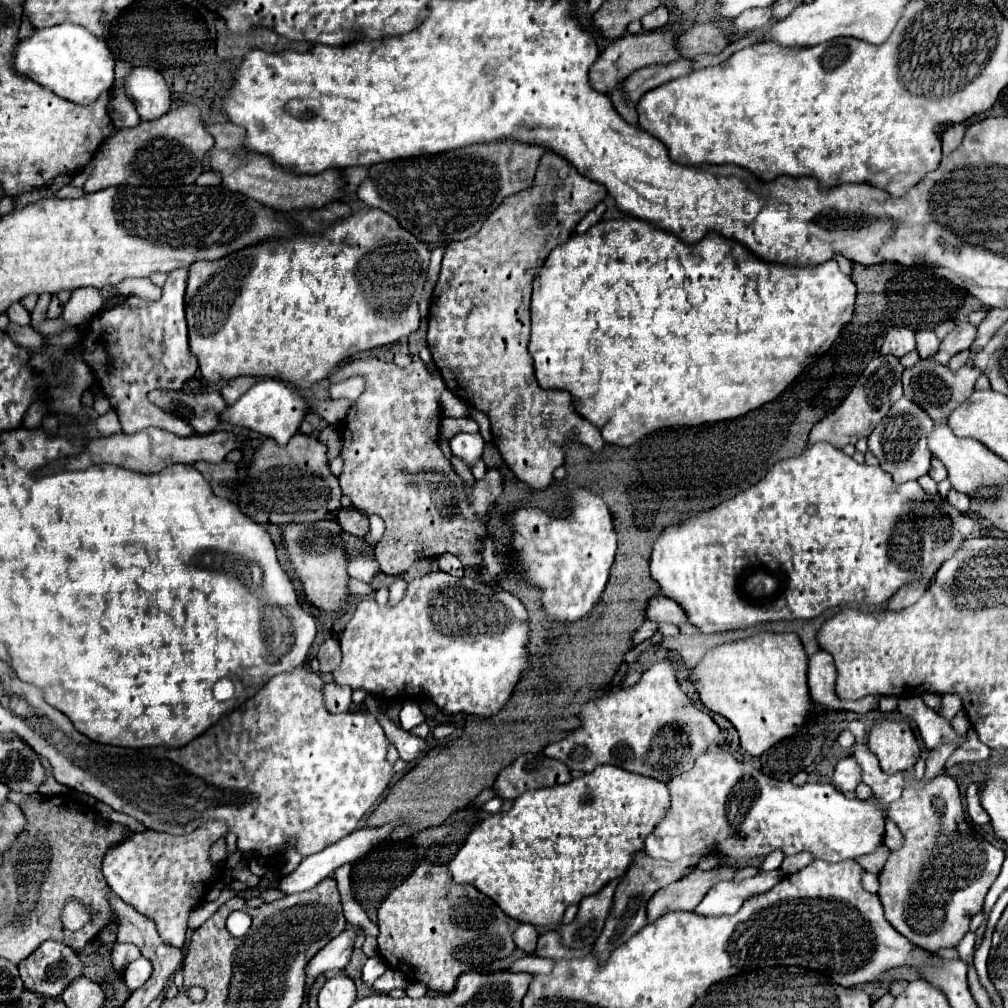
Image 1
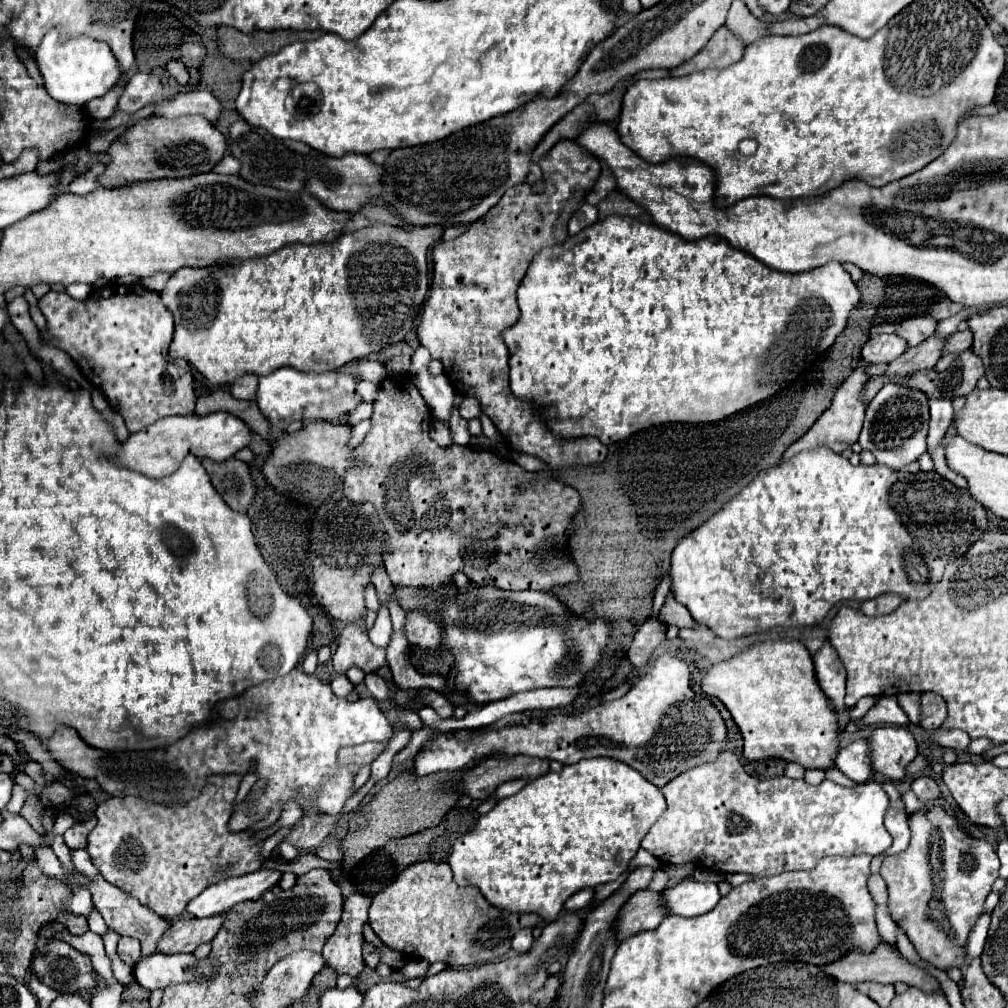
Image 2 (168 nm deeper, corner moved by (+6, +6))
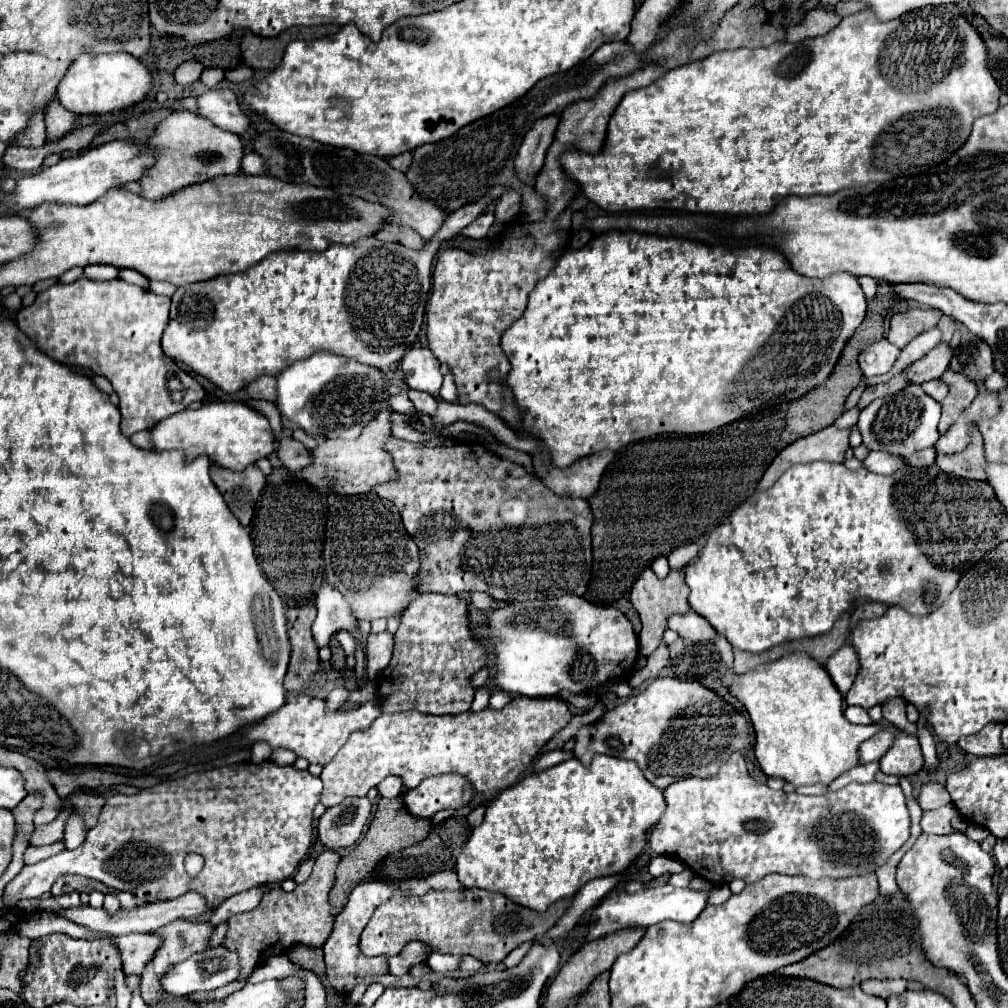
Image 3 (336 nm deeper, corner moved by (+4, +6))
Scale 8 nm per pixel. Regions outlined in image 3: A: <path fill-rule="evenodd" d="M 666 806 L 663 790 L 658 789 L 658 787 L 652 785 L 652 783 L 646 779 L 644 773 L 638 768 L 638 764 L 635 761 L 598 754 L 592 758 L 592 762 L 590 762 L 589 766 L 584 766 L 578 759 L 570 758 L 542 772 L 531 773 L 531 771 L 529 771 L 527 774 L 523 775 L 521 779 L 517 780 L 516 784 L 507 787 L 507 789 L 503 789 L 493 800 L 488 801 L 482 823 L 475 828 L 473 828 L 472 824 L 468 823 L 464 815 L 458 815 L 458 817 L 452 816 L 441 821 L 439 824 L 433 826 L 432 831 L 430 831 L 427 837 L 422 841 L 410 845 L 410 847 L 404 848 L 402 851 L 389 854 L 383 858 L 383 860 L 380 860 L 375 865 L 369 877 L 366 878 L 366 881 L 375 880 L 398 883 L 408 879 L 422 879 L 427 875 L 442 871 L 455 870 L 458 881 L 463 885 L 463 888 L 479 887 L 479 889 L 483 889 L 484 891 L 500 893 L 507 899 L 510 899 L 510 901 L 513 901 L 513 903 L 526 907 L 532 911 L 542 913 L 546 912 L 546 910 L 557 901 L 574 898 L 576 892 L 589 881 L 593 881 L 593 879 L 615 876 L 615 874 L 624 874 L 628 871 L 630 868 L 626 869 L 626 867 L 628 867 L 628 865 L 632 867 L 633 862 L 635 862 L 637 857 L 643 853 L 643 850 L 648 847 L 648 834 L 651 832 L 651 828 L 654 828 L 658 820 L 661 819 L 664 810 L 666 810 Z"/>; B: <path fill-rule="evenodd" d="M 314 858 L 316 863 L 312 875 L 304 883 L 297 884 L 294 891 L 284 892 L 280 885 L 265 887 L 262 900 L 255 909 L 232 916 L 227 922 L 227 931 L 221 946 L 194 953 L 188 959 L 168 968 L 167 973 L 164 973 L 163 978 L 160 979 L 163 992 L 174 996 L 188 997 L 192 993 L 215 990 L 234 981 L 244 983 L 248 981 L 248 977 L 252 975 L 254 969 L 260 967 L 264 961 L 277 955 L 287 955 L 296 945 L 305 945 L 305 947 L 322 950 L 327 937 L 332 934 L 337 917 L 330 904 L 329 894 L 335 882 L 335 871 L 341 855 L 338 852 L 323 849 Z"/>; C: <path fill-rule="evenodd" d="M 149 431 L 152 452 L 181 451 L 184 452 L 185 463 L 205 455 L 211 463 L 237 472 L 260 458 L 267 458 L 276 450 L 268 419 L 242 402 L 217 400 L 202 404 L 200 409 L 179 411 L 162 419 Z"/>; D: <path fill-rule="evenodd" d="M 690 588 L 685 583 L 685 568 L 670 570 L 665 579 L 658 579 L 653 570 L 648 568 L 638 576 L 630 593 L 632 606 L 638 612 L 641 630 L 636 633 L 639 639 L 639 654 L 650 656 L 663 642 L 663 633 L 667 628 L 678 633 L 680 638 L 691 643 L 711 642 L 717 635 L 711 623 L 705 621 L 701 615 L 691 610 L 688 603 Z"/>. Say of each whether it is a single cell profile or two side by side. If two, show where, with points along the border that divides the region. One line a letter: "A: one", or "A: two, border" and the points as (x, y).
A: two, border (473, 828), (457, 854), (454, 863), (455, 869)
B: two, border (221, 946), (228, 948), (238, 957), (239, 973), (235, 980)
C: one
D: two, border (691, 610), (673, 613), (666, 620), (668, 627)

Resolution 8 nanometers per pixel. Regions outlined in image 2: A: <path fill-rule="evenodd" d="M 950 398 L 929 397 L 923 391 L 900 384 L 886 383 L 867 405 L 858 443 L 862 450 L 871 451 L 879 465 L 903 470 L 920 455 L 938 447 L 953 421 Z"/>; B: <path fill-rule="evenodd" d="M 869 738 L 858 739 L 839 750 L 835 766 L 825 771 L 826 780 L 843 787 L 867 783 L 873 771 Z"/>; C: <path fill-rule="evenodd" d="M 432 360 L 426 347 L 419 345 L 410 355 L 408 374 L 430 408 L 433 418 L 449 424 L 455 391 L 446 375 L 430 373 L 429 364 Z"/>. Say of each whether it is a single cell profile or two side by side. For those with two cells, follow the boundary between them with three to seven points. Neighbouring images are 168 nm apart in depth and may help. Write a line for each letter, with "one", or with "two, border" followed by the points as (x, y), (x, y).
A: two, border (929, 398), (927, 402), (929, 419), (926, 436), (926, 447), (928, 449)
B: two, border (834, 766), (839, 768), (855, 783)
C: one

